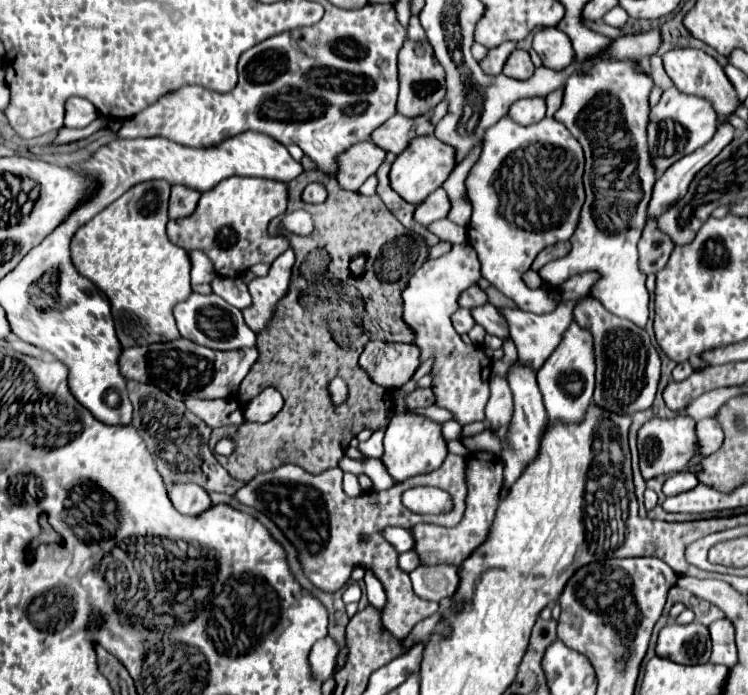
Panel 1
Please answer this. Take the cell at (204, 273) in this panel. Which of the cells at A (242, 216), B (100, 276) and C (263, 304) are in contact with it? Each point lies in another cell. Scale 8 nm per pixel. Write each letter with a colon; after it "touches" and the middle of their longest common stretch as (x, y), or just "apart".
A: touches (205, 255)
B: touches (190, 266)
C: apart

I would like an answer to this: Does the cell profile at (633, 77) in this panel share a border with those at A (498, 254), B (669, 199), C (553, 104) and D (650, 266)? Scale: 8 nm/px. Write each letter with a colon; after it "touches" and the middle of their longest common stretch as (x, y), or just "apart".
A: touches (583, 172)
B: touches (650, 198)
C: touches (561, 102)
D: touches (638, 253)

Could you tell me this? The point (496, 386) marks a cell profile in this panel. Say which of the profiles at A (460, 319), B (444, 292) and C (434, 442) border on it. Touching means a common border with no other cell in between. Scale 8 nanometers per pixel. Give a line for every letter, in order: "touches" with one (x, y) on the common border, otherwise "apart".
A: apart
B: touches (488, 399)
C: apart

